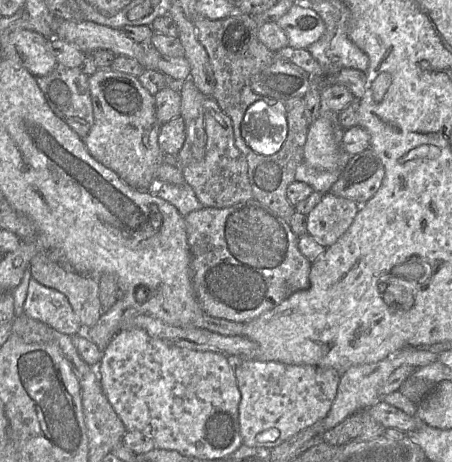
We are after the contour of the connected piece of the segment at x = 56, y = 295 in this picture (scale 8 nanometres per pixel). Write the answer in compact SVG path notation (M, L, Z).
M33 278L28 285L23 314L69 336L84 330L67 297Z

